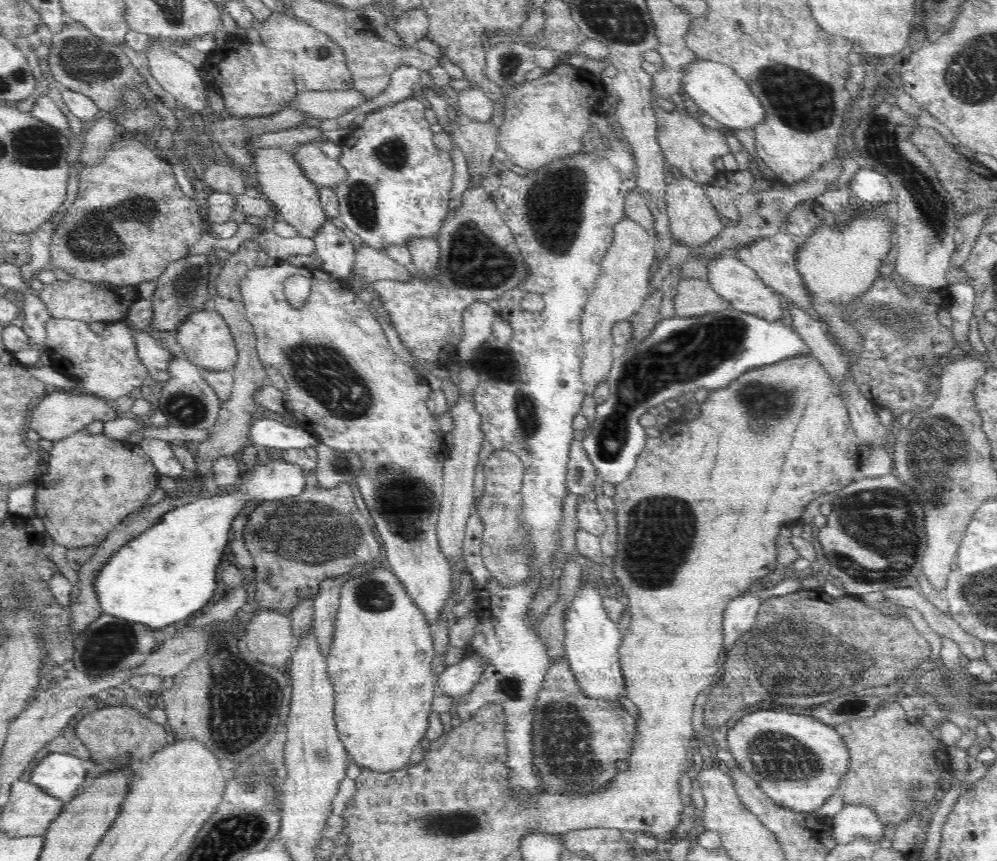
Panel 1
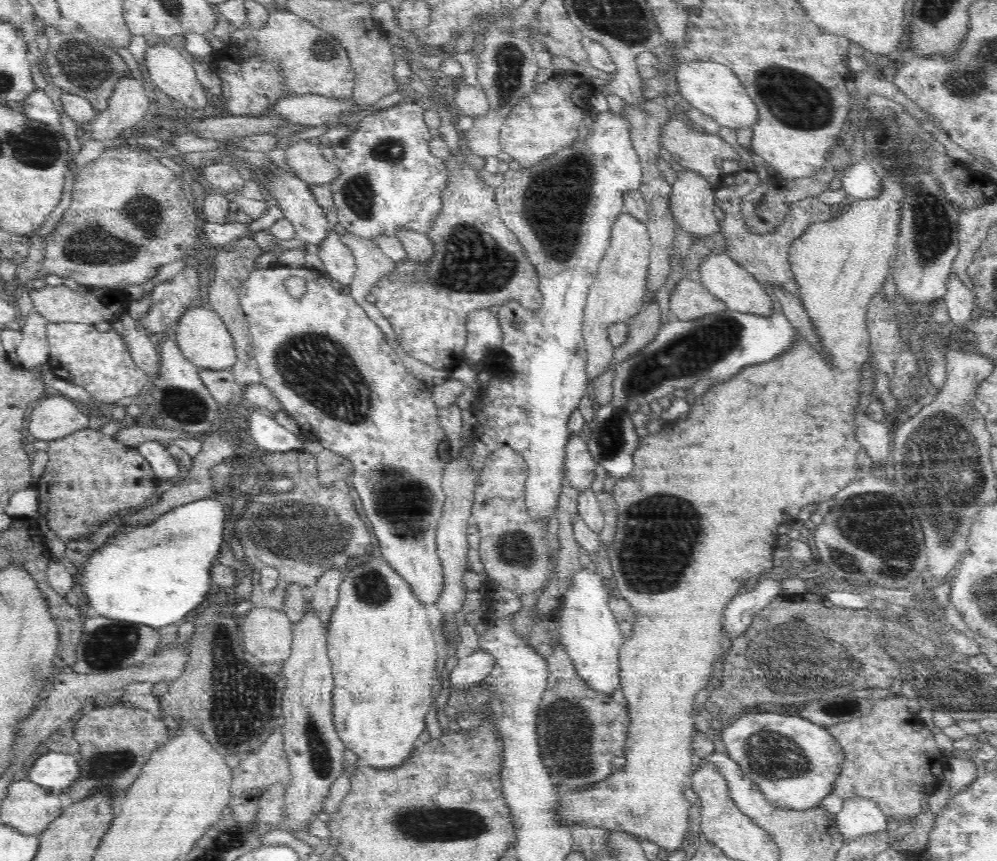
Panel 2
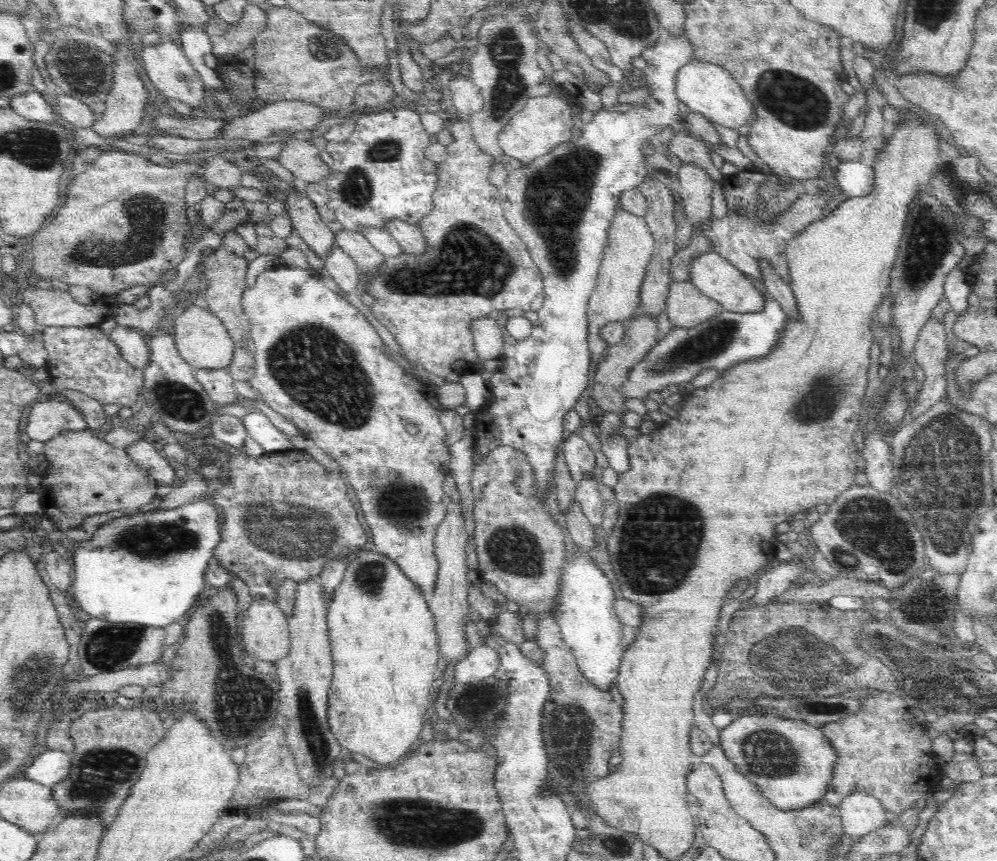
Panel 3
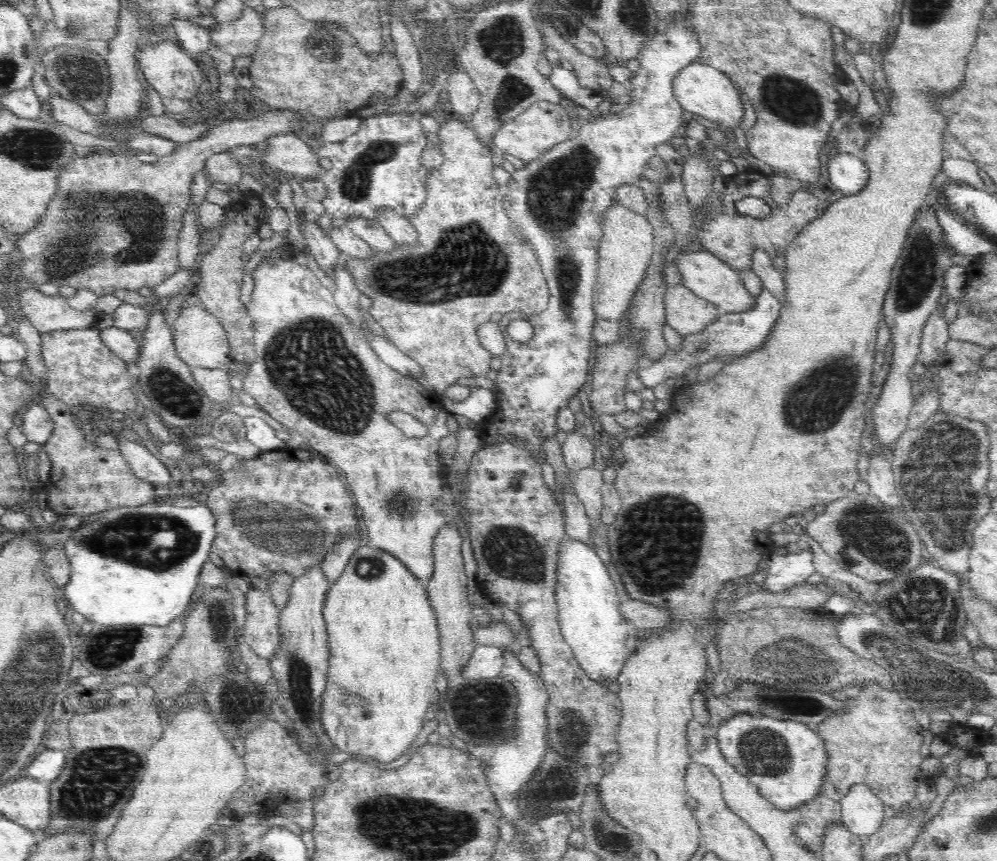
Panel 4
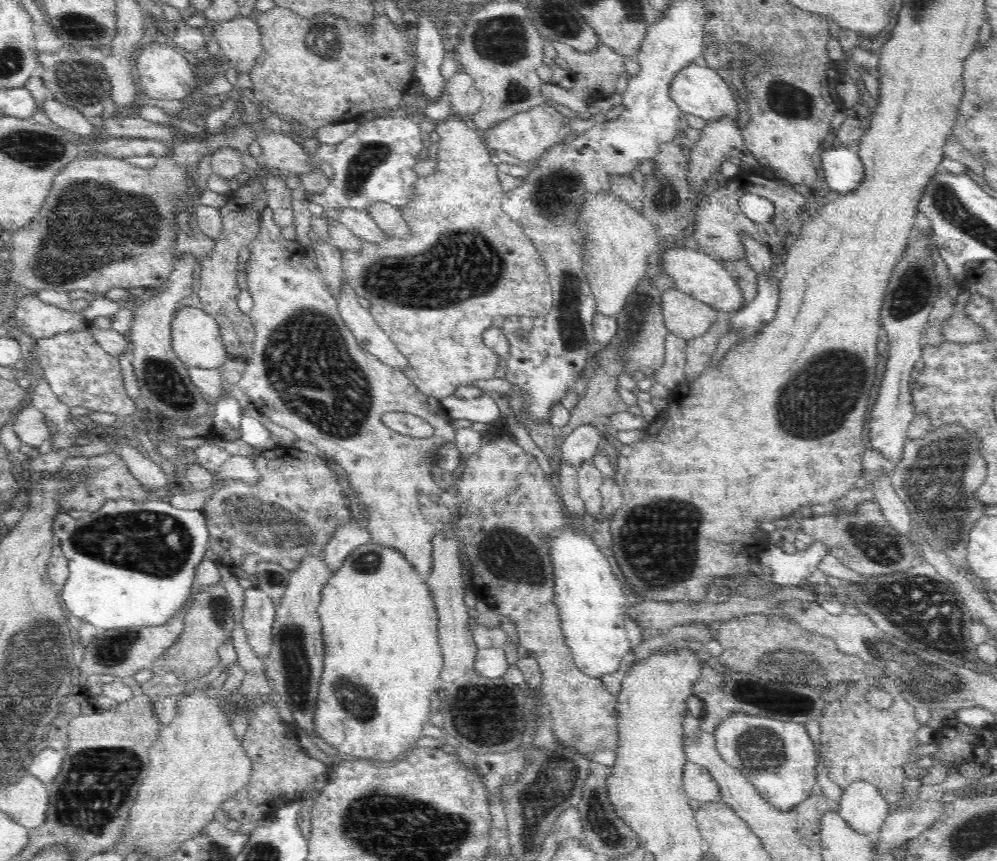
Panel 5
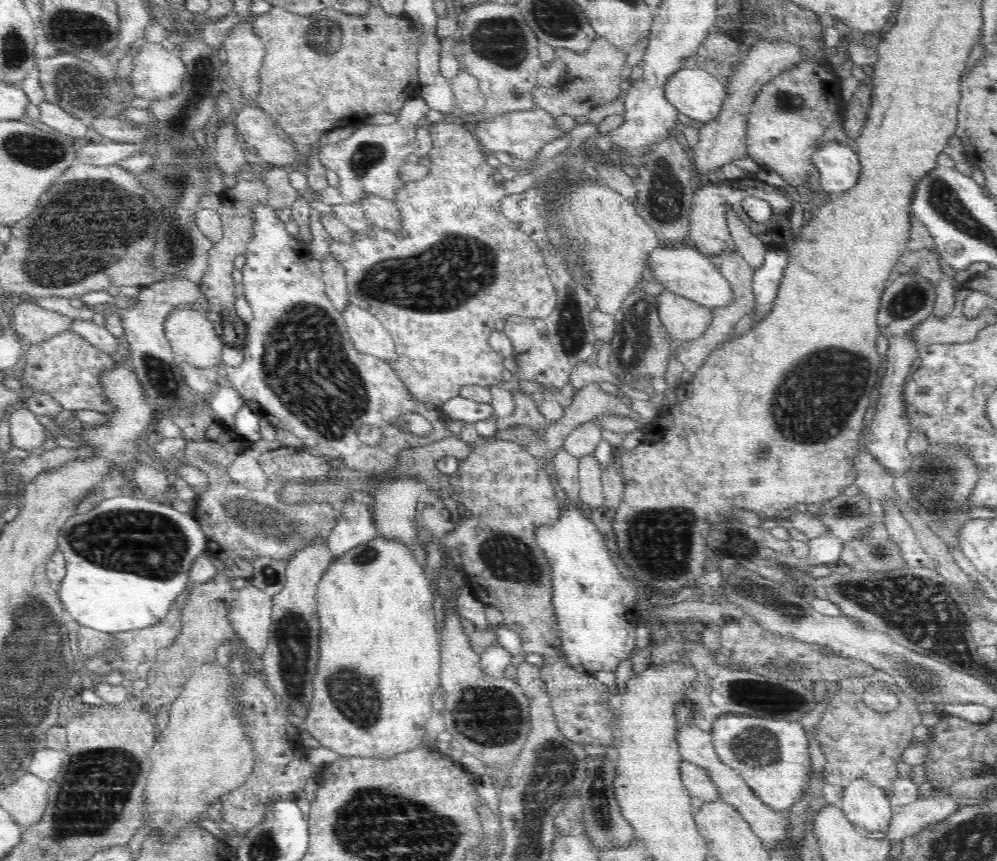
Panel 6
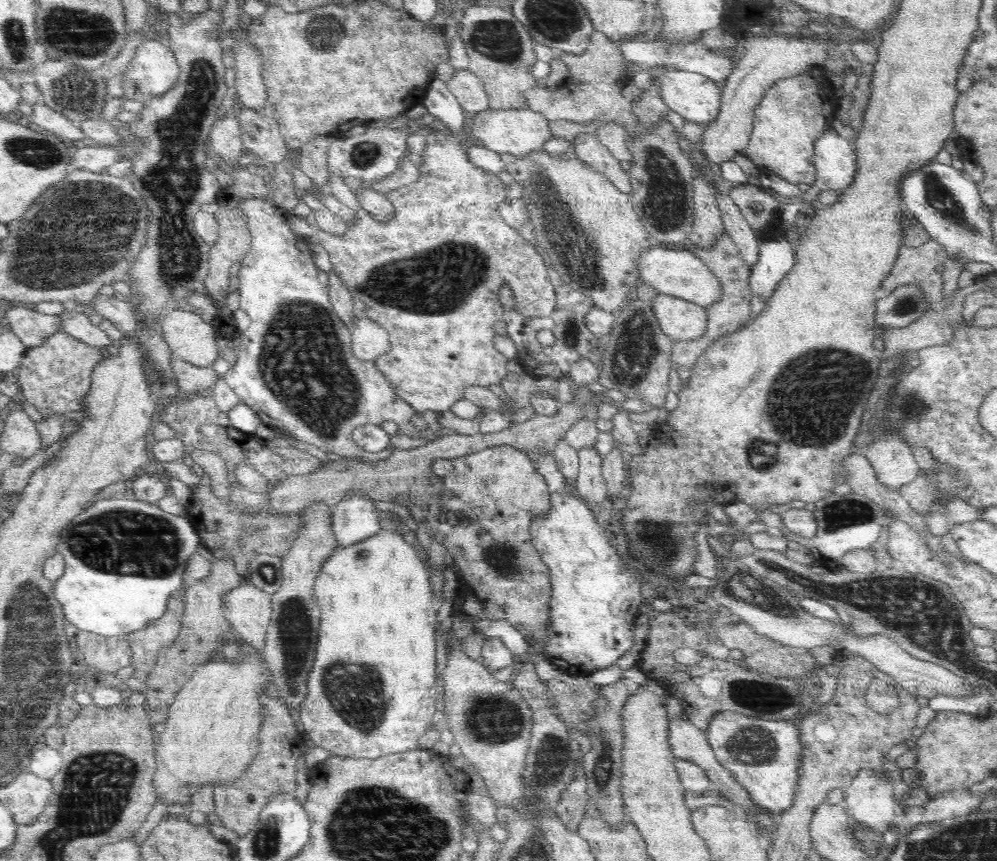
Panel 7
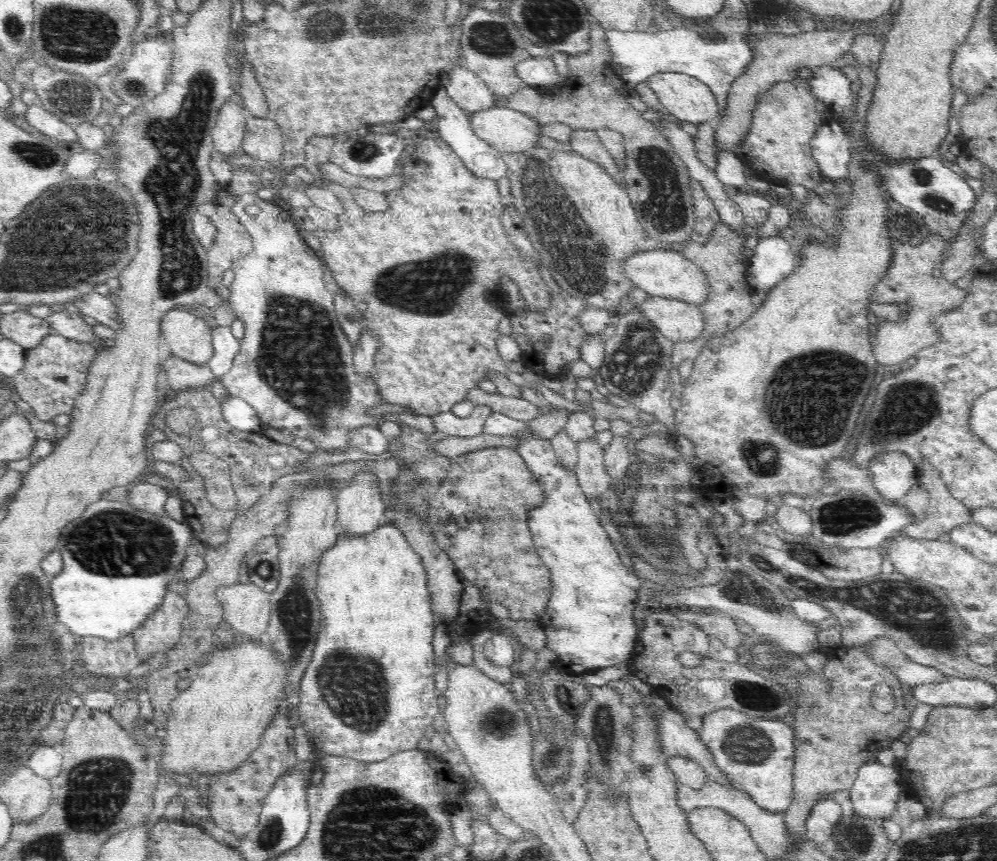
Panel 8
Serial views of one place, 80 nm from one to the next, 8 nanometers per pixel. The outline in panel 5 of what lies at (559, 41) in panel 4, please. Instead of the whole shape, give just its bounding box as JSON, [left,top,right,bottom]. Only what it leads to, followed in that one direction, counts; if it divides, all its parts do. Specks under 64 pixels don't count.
[540,43,625,113]

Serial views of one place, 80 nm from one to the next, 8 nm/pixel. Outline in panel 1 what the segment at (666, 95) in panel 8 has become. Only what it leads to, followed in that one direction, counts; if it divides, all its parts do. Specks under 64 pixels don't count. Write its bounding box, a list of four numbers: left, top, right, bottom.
[681,59,766,130]

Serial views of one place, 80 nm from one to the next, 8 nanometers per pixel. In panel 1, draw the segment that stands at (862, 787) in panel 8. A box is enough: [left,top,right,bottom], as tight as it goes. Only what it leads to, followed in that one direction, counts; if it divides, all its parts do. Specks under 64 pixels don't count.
[830,804,886,845]

